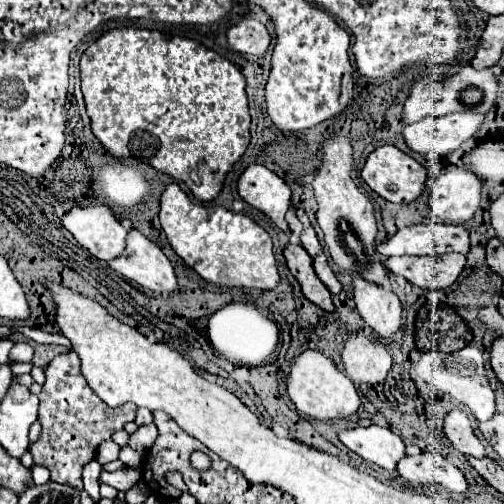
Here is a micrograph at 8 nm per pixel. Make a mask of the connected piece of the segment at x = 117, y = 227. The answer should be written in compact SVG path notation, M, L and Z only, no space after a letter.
M75 206L63 214L63 226L99 260L109 262L123 254L127 230L107 206Z

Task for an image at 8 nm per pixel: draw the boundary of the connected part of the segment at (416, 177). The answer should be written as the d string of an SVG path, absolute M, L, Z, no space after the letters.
M387 144L387 146L381 146L381 148L377 148L377 150L373 150L369 154L365 166L361 168L361 178L365 180L365 184L373 192L377 192L387 202L409 204L409 202L417 200L419 194L423 192L425 182L427 182L427 172L425 172L425 168L417 160L413 160L411 156L407 156L399 148Z

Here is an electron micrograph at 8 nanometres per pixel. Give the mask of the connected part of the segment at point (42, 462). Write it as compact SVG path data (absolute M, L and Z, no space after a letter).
M73 350L55 356L45 368L45 376L47 380L39 396L39 422L43 426L43 432L41 438L35 444L31 444L29 452L33 454L37 466L45 466L51 472L53 482L61 482L81 490L83 466L95 458L95 452L103 440L111 438L113 432L123 430L127 422L135 420L137 406L129 402L111 408L97 400L95 392L87 388L87 382L79 372L79 356Z

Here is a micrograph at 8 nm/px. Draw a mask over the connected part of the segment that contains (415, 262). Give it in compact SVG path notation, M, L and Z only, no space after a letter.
M463 254L441 256L391 256L383 260L385 268L403 276L413 286L425 290L441 290L451 286L465 268Z

